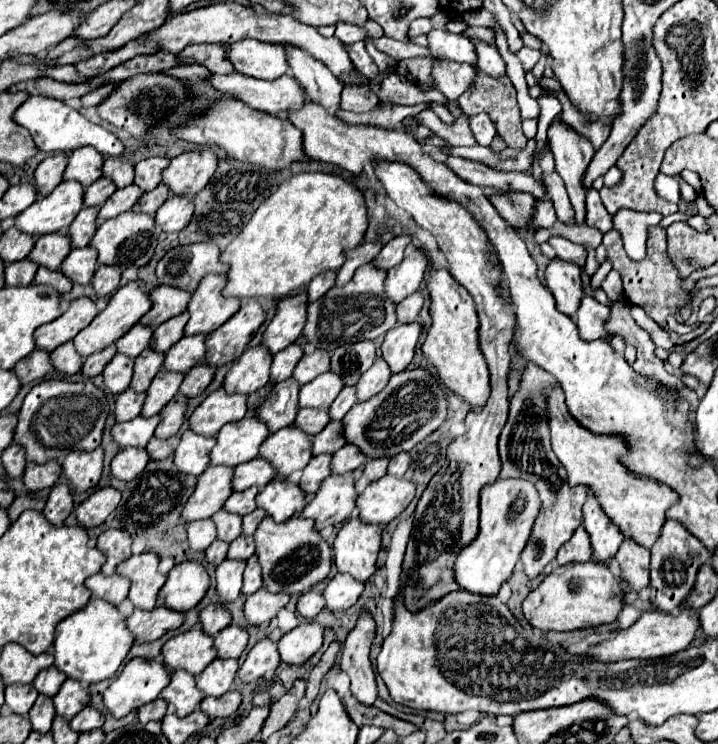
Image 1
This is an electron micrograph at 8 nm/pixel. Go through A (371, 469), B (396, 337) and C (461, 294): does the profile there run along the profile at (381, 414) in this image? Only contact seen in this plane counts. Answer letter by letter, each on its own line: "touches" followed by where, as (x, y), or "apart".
A: touches (379, 457)
B: touches (400, 370)
C: touches (439, 380)

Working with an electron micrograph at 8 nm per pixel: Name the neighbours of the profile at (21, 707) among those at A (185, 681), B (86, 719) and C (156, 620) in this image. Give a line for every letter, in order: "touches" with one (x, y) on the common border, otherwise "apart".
A: apart
B: apart
C: apart

